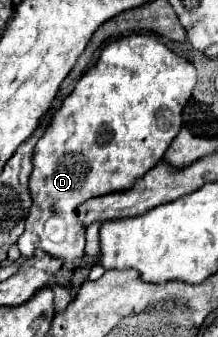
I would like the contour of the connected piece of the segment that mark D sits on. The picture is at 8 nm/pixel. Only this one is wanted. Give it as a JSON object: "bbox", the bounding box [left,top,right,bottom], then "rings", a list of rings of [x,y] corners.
{"bbox":[17,35,195,263],"rings":[[[131,35],[109,43],[99,61],[77,81],[75,89],[55,115],[49,131],[35,145],[33,173],[29,179],[33,205],[25,219],[25,233],[17,241],[21,255],[30,258],[35,249],[43,249],[47,255],[65,263],[81,259],[85,249],[85,227],[79,225],[77,207],[91,197],[131,189],[137,177],[143,177],[163,159],[169,143],[179,133],[181,111],[189,101],[195,83],[195,67],[151,35]]]}

